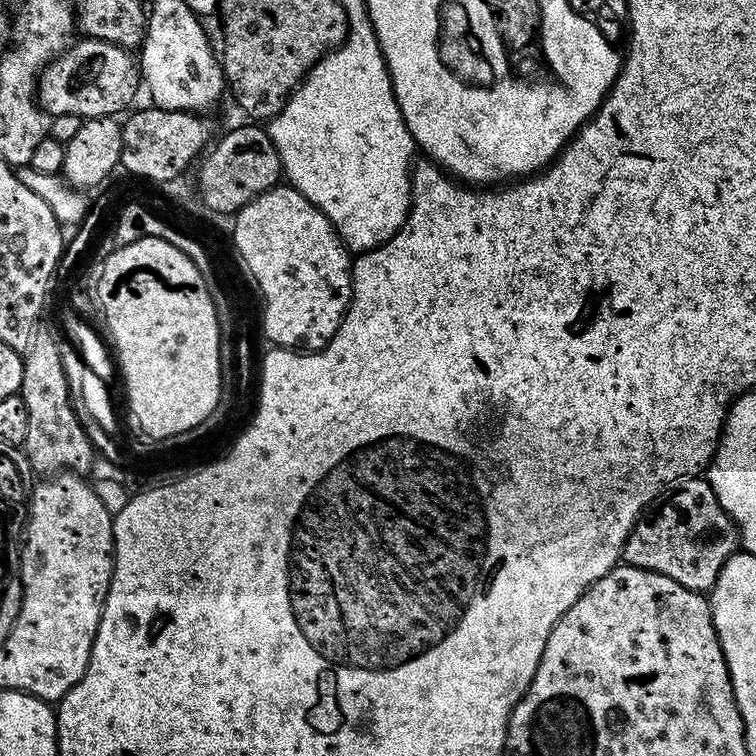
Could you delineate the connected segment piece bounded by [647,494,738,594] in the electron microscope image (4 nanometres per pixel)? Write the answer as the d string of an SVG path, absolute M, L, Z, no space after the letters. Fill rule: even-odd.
M708 494L705 500L686 501L680 512L672 512L667 517L666 524L676 524L680 526L680 532L686 532L682 534L682 540L686 540L682 548L688 550L676 550L678 556L674 554L674 558L678 560L668 560L668 550L662 550L659 546L653 547L653 552L648 556L647 567L659 570L666 578L674 578L674 582L686 586L692 592L711 593L716 586L712 578L720 578L726 562L738 551L736 523L724 513L724 508L716 501L715 495Z

